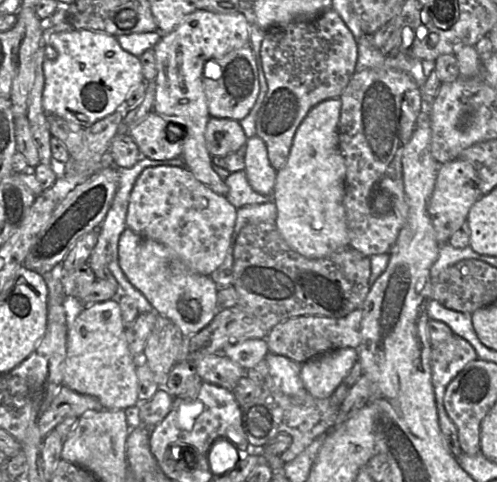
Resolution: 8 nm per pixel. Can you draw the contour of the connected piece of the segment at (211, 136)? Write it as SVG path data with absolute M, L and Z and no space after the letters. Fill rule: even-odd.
M212 116L207 122L204 137L211 157L225 157L237 152L248 139L239 121Z

